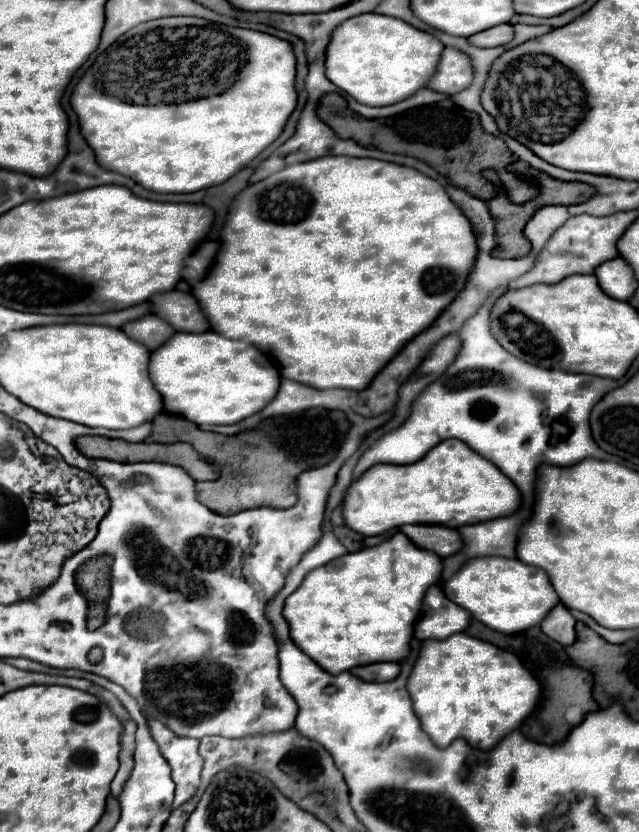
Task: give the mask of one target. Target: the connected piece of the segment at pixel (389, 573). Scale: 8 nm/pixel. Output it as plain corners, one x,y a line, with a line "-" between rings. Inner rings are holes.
396,532
378,546
344,554
332,560
332,564
306,574
306,580
286,598
282,614
290,626
292,642
330,674
374,662
400,662
410,652
414,622
420,614
424,592
432,584
438,584
440,576
442,560
434,552
416,548
402,532

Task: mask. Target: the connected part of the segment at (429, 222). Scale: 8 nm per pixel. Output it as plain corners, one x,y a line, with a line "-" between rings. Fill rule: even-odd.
324,156
324,158
316,158
316,160
310,160
310,162
302,162
302,164
294,164
294,166
288,166
276,174
272,174
270,178
266,180
260,180
260,182
254,182
250,186
246,186
230,204
230,210
228,210
228,216
222,224
222,232
220,232
220,244
222,248
218,250
218,260
214,260
214,268
210,268
210,276
206,276
206,280
202,280
202,284
198,284
198,288
192,288
192,296
198,300
202,312
206,312
206,316
210,318
210,330
212,332
218,332
222,336
230,336
232,340
246,340
248,344
254,344
260,352
264,352
266,356
270,354
270,358
274,362
278,362
278,370
280,370
280,376
282,378
288,378
288,380
294,380
294,382
300,382
300,384
306,384
310,388
318,388
318,390
326,390
326,388
348,388
348,390
364,390
370,380
392,360
392,356
408,342
412,340
414,334
420,334
422,330
426,330
430,326
430,322
434,322
438,318
438,314
456,298
456,294
462,290
464,282
466,282
466,276
470,274
470,268
474,264
474,258
476,258
476,238
474,238
474,232
470,228
470,222
466,220
466,216
454,206
454,202
446,196
444,188
424,176
422,172
414,170
414,168
408,168
408,166
400,166
400,164
392,164
392,162
384,162
384,160
372,160
372,158
350,158
350,156

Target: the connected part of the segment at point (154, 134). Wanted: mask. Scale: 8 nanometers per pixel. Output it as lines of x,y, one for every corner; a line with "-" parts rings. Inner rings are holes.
186,16
184,18
158,18
158,20
138,24
130,32
122,34
110,48
106,48
96,58
96,62
84,72
80,82
74,86
74,90
70,94
70,106
78,114
80,134
84,136
86,144
94,150
96,160
102,168
128,176
136,184
140,184
148,190
172,188
178,194
180,192
198,192
198,190
222,184
224,180
234,176
248,162
252,162
268,144
272,144
278,138
288,116
296,108
294,78
296,78
296,58
294,58
292,46
276,36
256,32
256,30
222,26
222,24
202,20
202,18
186,18

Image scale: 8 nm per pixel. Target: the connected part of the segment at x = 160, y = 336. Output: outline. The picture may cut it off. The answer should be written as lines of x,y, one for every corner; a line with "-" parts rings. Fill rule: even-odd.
146,314
138,320
126,322
120,330
124,330
126,336
144,344
150,350
162,346
174,334
174,328
170,324
166,324
162,318
154,316
154,314

